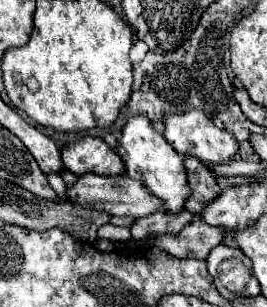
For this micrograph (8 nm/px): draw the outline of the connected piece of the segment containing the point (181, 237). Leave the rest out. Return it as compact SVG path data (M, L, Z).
M198 216L194 218L192 224L188 224L178 236L156 236L154 246L182 258L196 258L196 260L206 260L208 252L224 242L224 232L216 226L206 224Z

